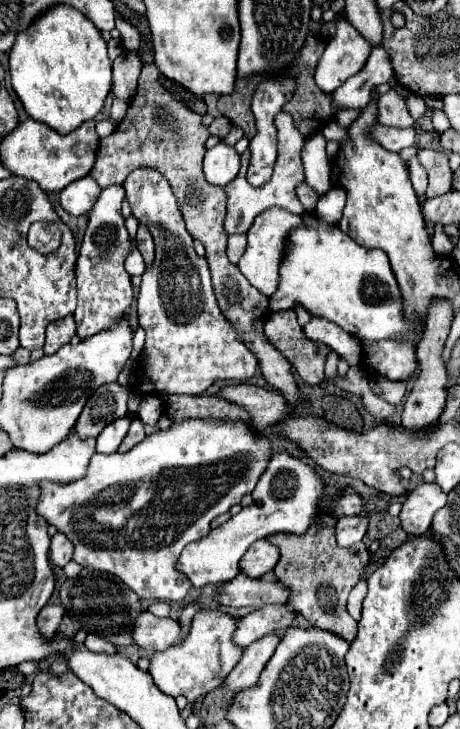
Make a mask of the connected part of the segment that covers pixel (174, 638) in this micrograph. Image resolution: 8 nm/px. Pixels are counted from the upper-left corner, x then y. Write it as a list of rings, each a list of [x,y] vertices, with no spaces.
[[[144,612],[134,624],[134,642],[148,652],[168,650],[180,642],[180,622]]]

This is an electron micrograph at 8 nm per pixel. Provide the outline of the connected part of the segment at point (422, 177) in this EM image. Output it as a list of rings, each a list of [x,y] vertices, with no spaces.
[[[414,156],[412,160],[408,160],[406,164],[408,164],[410,176],[412,176],[412,184],[414,184],[414,190],[416,190],[418,198],[420,198],[420,200],[424,200],[424,198],[426,198],[426,186],[428,186],[428,180],[426,180],[426,172],[424,172],[424,168],[420,166],[420,162],[418,162],[418,158],[416,158],[416,156]]]

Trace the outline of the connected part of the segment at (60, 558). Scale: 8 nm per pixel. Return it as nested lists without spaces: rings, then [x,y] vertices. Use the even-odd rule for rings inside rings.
[[[62,532],[52,536],[52,544],[50,544],[52,565],[63,568],[72,560],[72,552],[74,552],[74,544]]]

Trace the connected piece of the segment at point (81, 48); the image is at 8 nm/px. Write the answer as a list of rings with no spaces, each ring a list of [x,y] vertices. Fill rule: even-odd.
[[[56,4],[16,36],[10,50],[10,84],[24,110],[60,134],[94,118],[112,86],[112,62],[100,30],[72,6]]]

